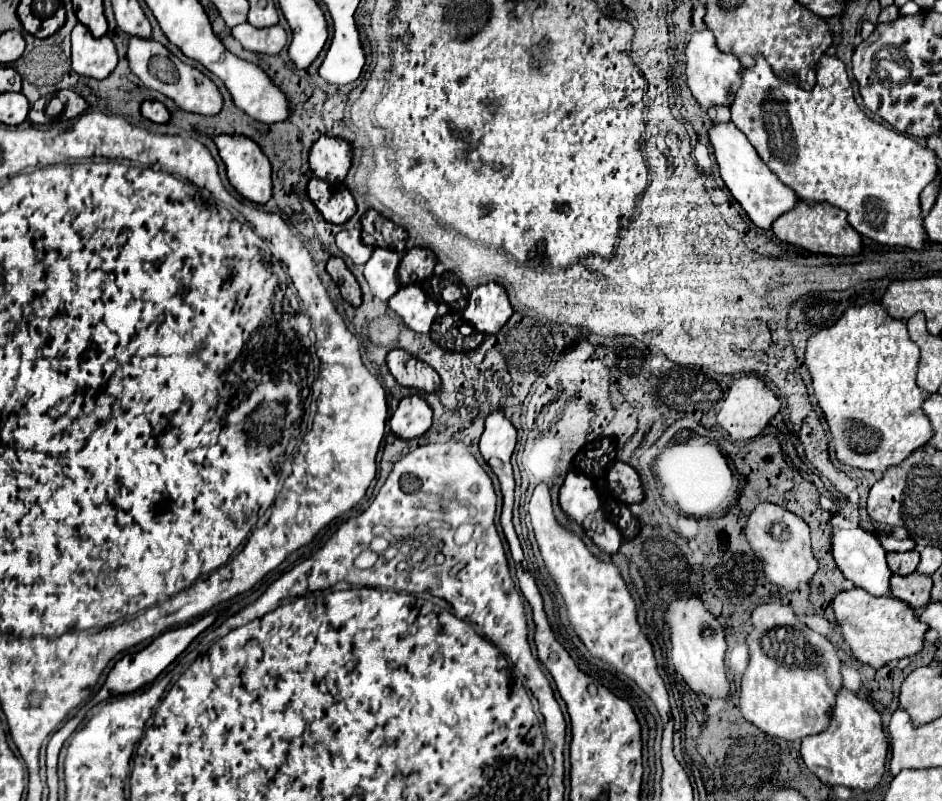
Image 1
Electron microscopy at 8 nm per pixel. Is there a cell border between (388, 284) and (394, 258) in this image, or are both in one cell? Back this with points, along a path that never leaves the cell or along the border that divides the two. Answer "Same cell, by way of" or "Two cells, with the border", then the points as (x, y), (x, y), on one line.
Same cell, by way of (390, 271)

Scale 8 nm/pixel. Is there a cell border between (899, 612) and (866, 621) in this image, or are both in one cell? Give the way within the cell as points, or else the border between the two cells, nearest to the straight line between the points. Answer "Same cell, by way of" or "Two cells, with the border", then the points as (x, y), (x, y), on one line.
Same cell, by way of (882, 608)

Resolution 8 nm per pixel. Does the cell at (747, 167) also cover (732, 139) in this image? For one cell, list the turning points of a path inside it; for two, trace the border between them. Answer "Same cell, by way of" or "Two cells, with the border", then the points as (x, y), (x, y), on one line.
Same cell, by way of (740, 153)

